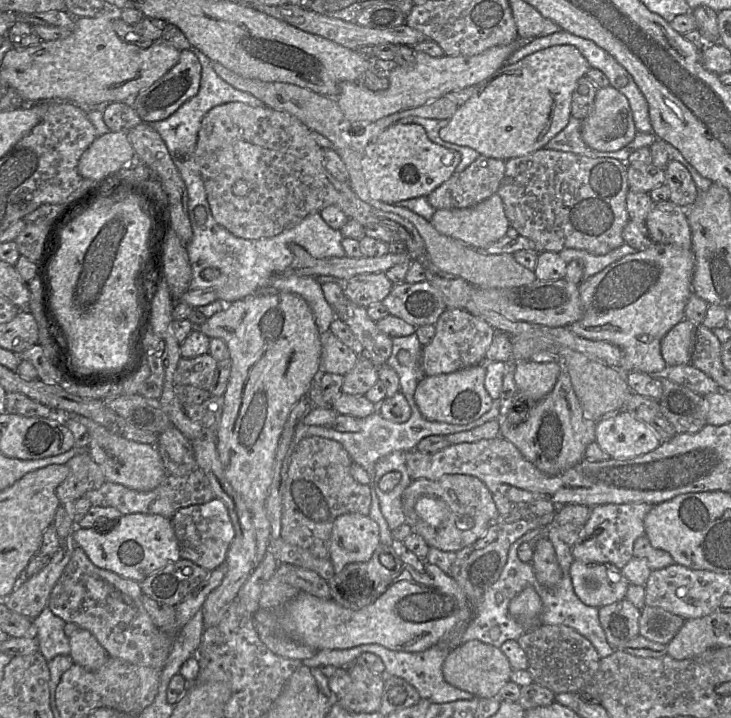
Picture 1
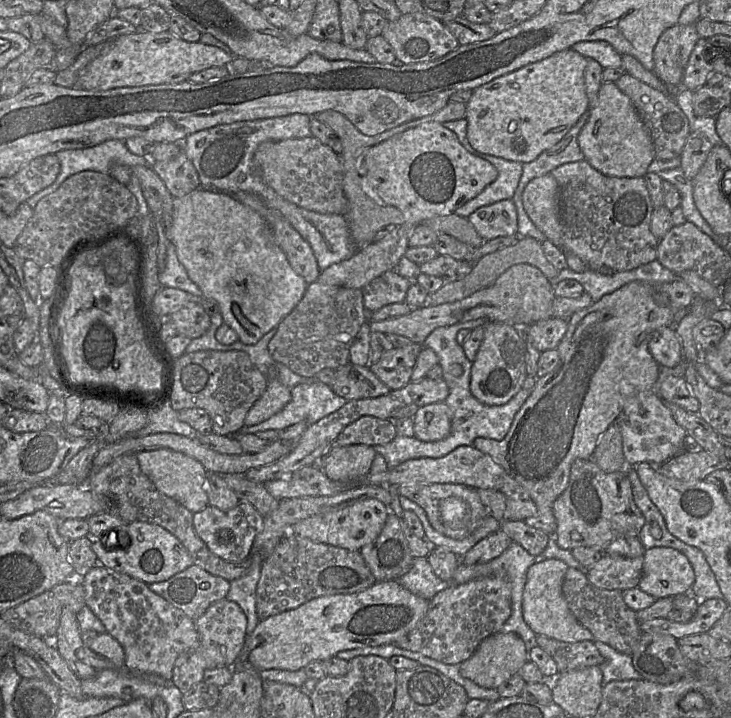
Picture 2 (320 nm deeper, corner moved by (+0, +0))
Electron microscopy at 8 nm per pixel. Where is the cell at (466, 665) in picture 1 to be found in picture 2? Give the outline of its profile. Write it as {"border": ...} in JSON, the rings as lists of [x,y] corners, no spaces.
{"border":[[[515,632],[495,633],[483,640],[473,655],[459,664],[460,674],[478,686],[496,689],[528,661],[528,651]]]}

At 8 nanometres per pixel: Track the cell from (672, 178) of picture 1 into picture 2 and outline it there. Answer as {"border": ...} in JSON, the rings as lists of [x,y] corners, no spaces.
{"border":[[[691,132],[680,155],[680,167],[688,179],[695,179],[713,147],[702,133]]]}

